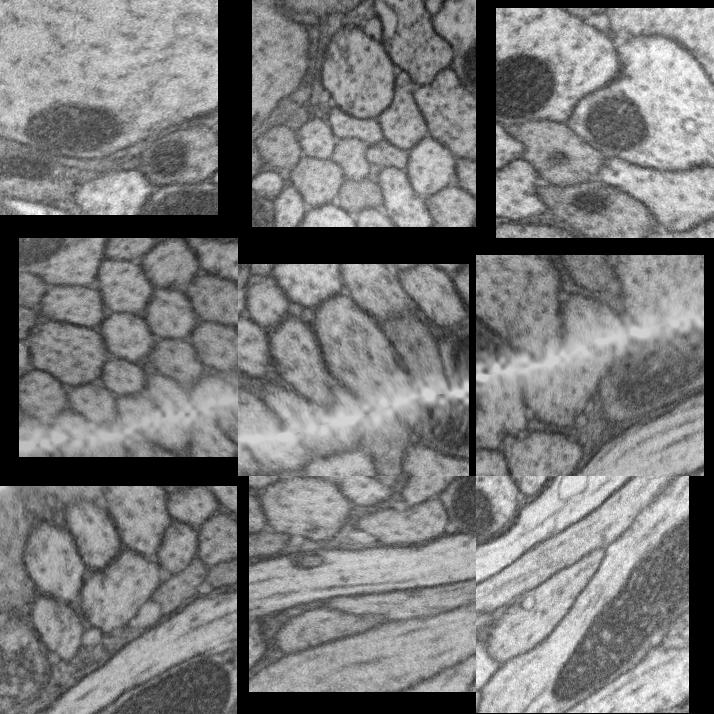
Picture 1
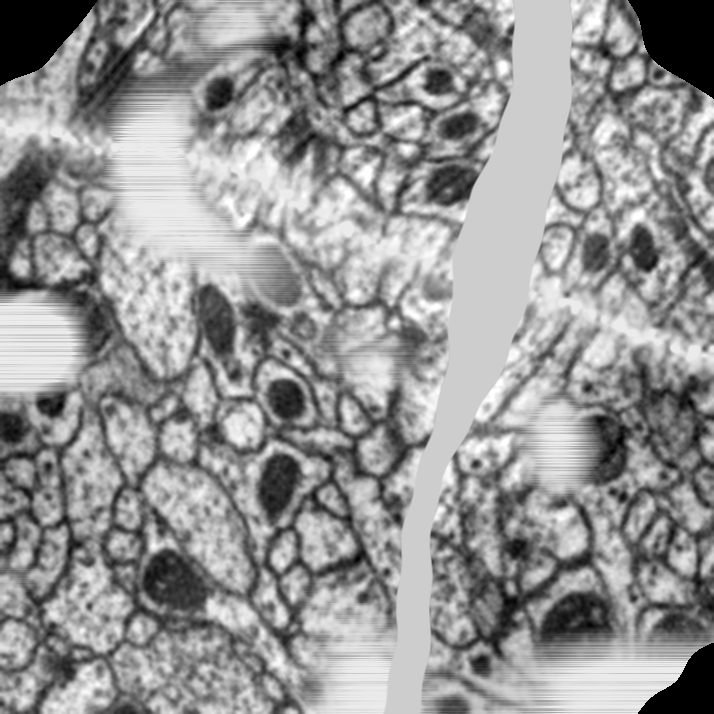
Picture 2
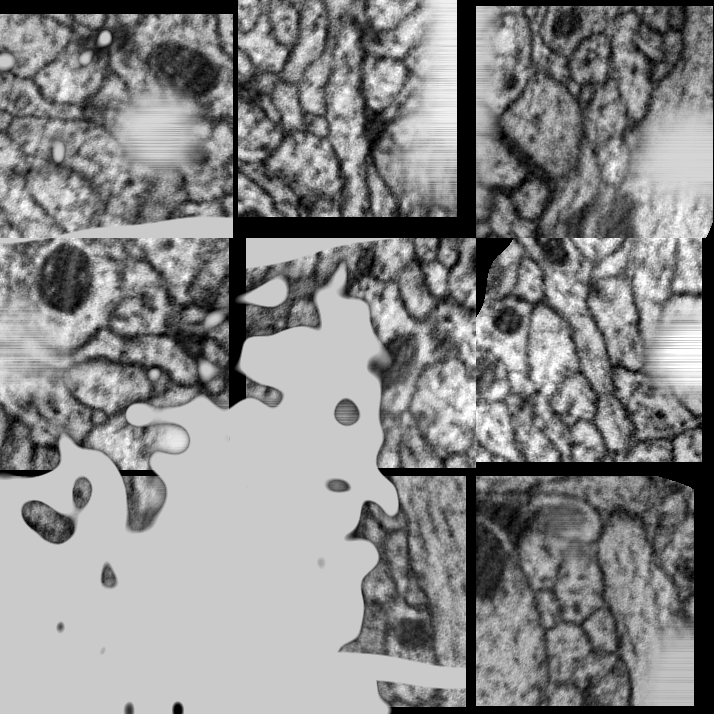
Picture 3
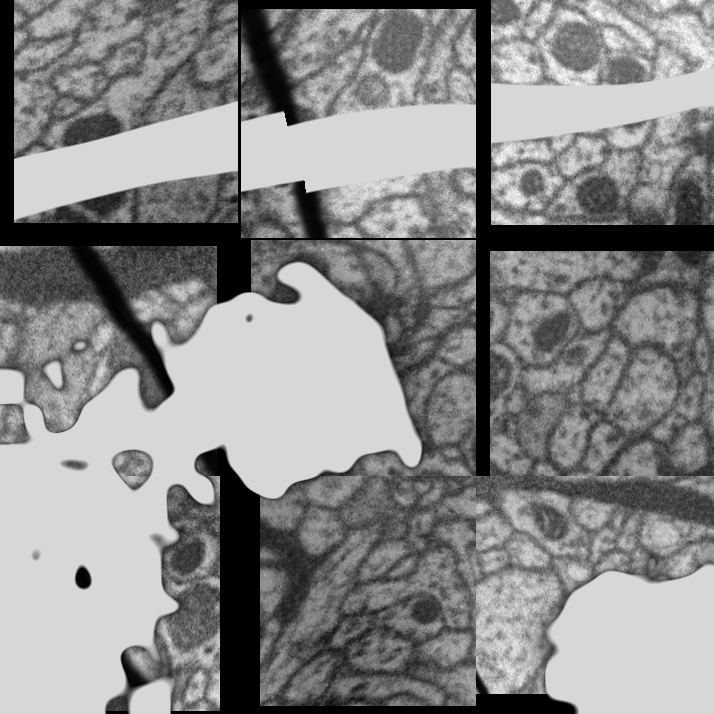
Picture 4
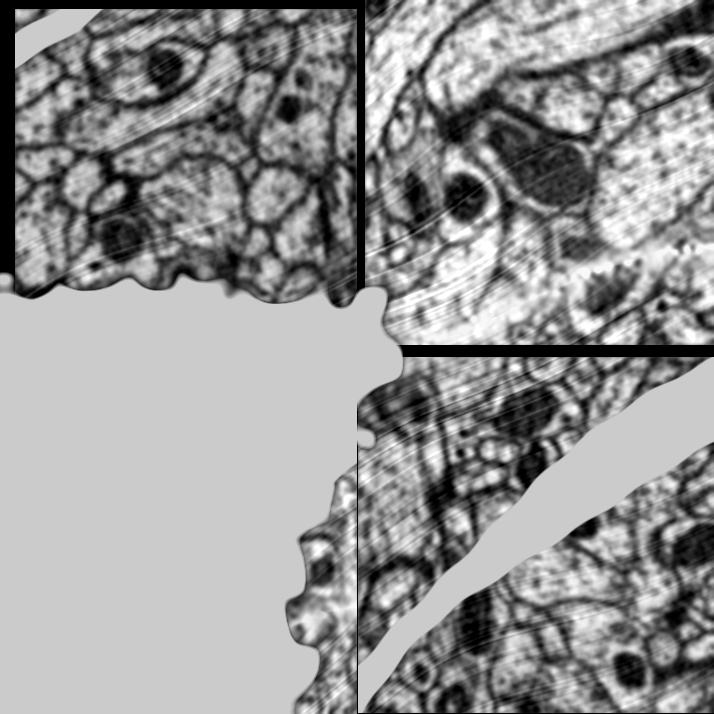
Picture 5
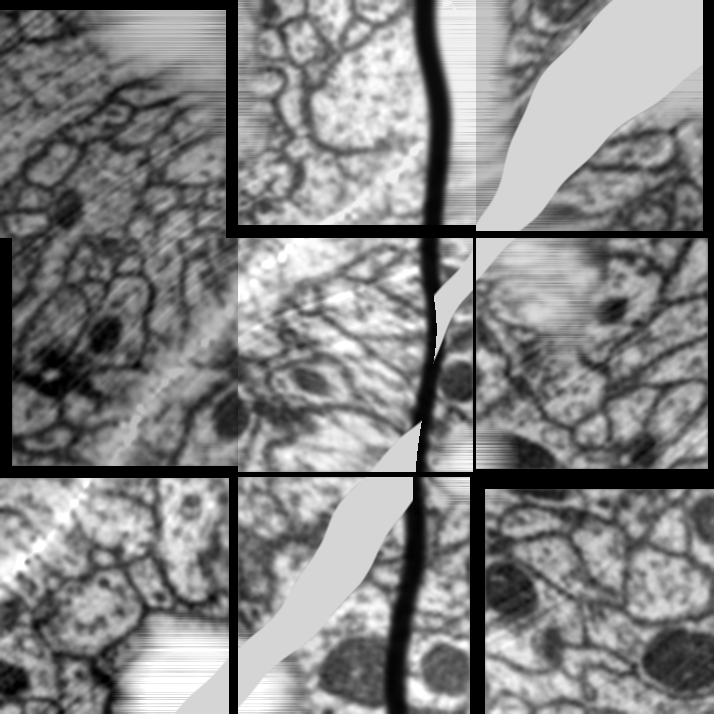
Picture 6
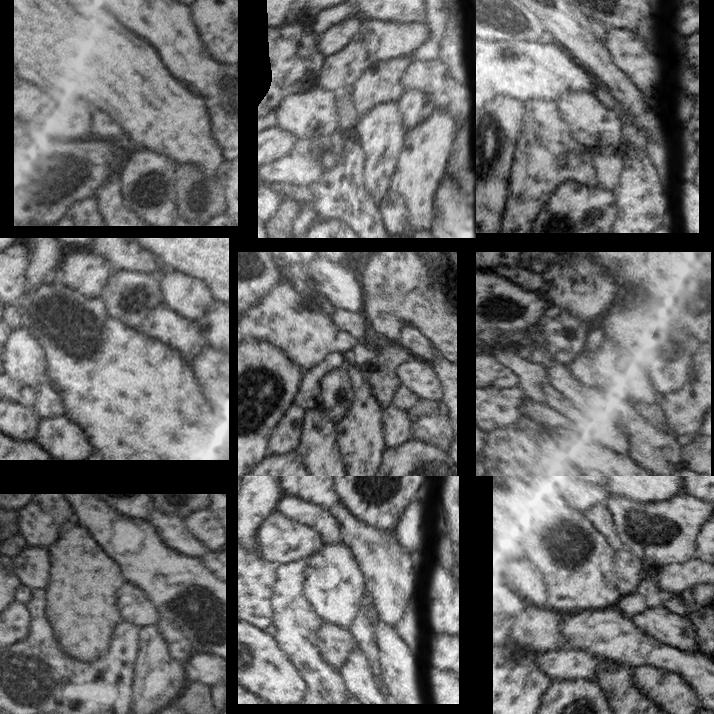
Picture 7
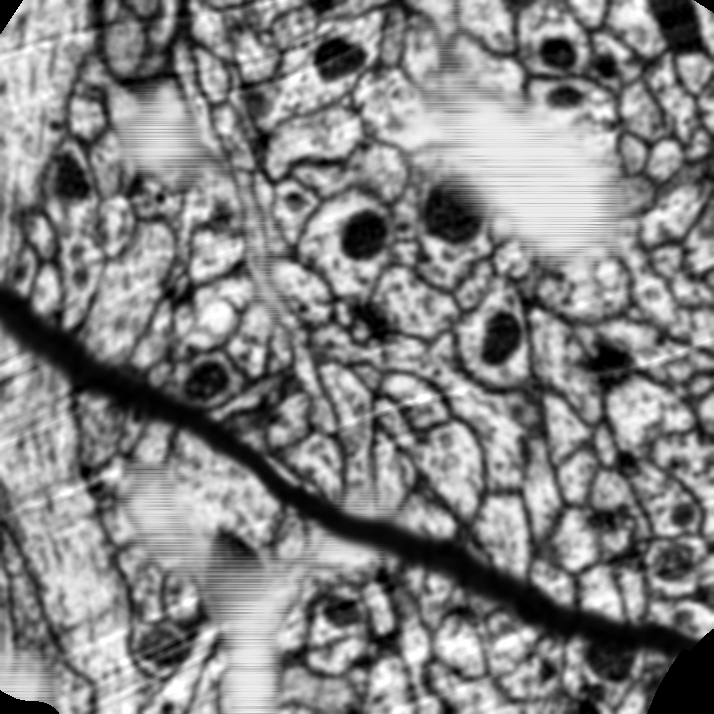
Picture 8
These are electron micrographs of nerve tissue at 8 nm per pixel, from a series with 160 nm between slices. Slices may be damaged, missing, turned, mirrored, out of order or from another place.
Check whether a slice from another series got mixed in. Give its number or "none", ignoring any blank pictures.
1

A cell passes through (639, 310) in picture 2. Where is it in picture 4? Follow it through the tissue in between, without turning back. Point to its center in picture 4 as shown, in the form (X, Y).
(593, 300)

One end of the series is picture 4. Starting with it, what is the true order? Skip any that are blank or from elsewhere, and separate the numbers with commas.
4, 2, 5, 7, 8, 3, 6

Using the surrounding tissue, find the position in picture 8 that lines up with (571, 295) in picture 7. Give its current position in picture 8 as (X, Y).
(295, 447)

